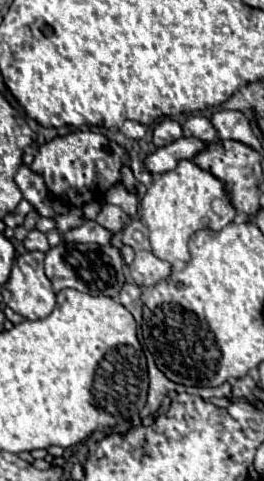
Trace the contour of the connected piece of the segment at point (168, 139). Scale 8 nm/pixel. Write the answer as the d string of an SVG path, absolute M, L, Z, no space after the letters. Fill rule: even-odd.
M170 118L162 120L162 122L154 128L154 146L156 146L156 148L162 148L162 146L166 146L166 144L172 144L172 142L178 140L178 138L182 138L182 128L180 128L178 122L174 122L174 120L170 120Z

